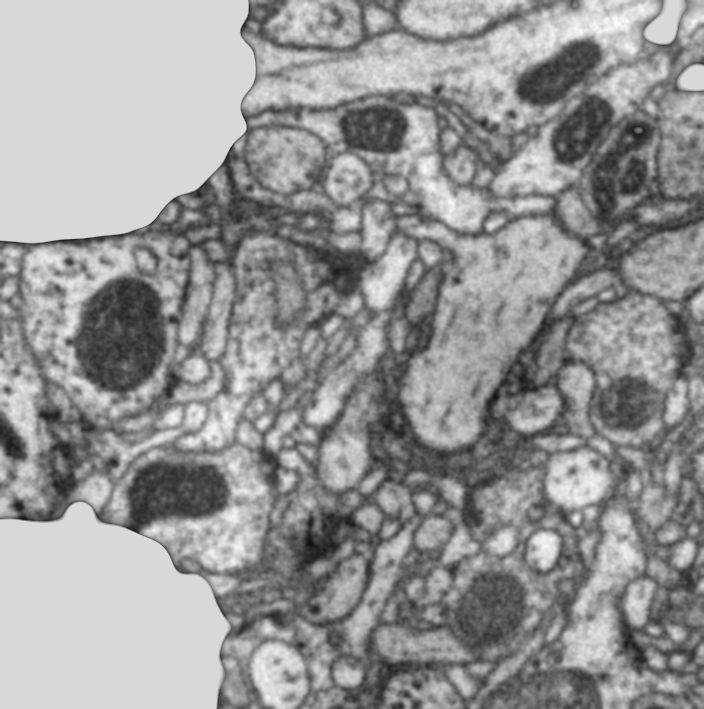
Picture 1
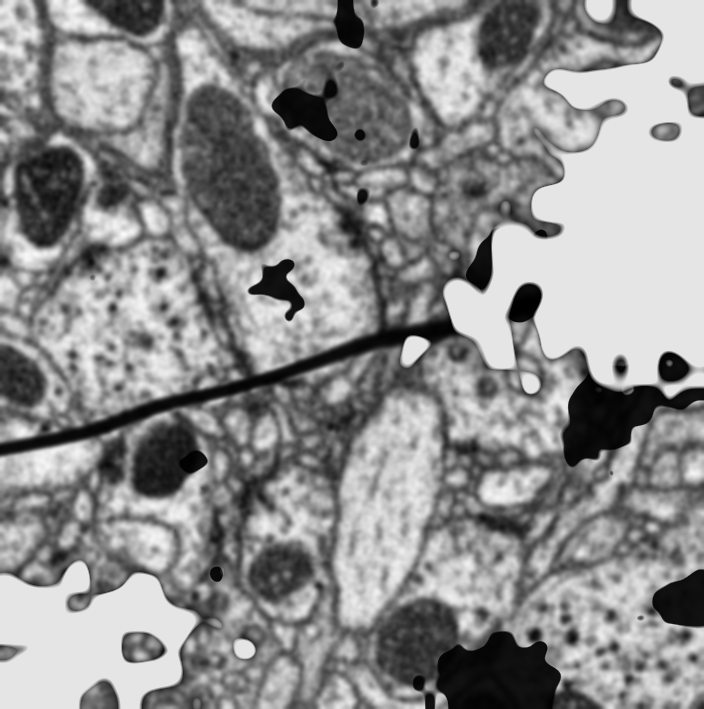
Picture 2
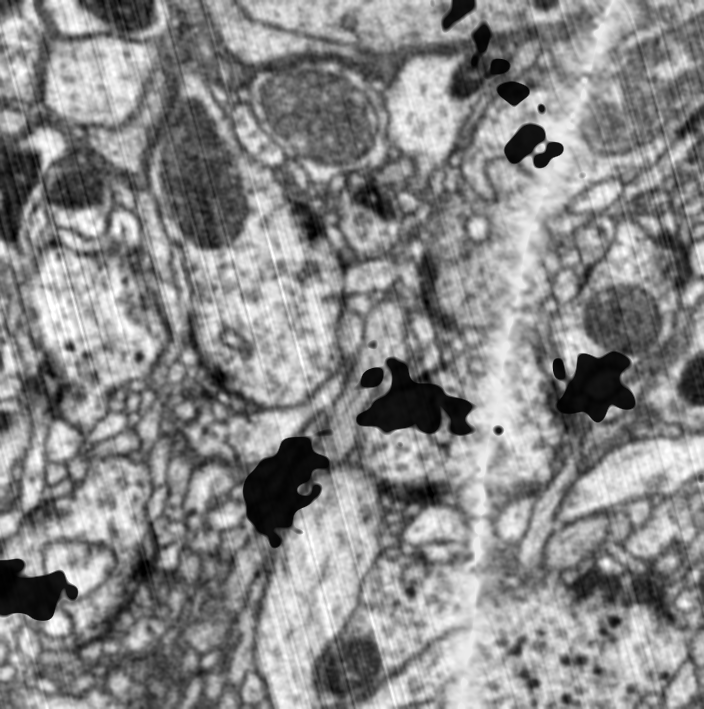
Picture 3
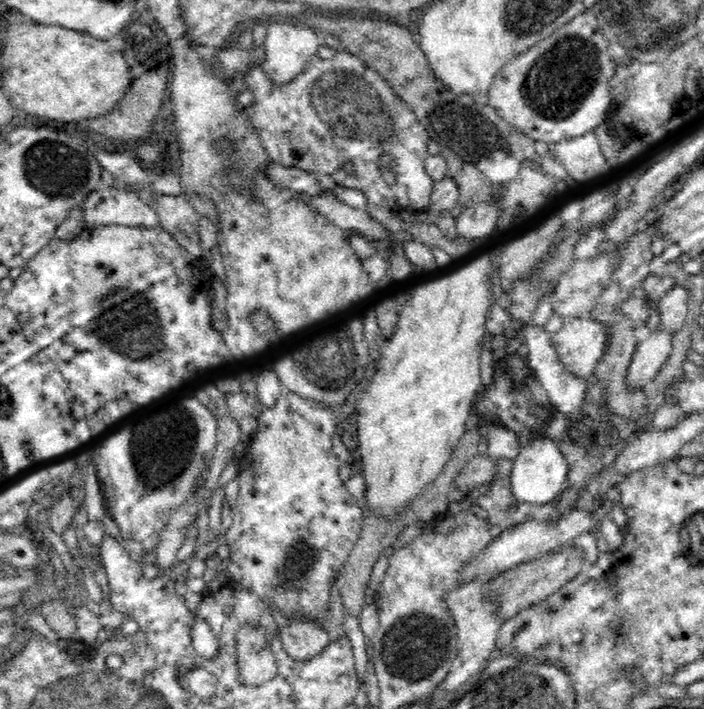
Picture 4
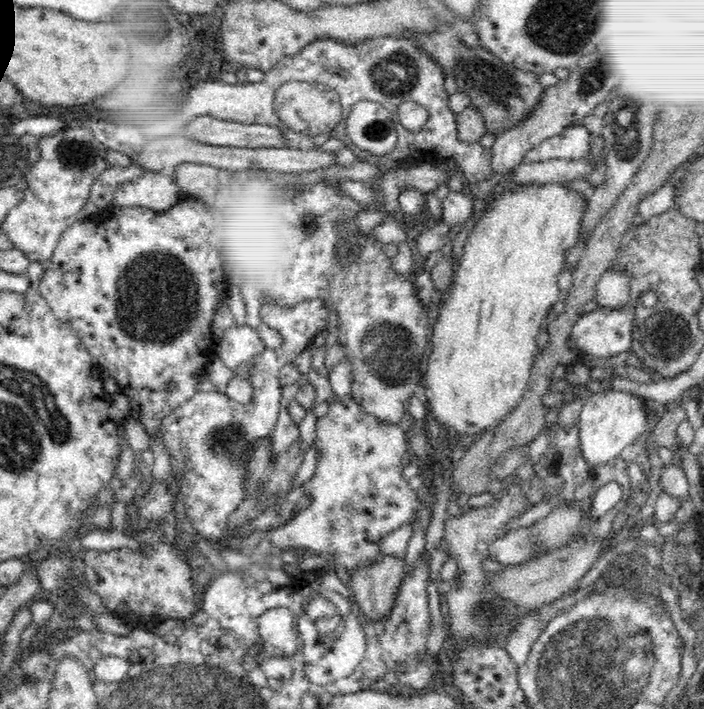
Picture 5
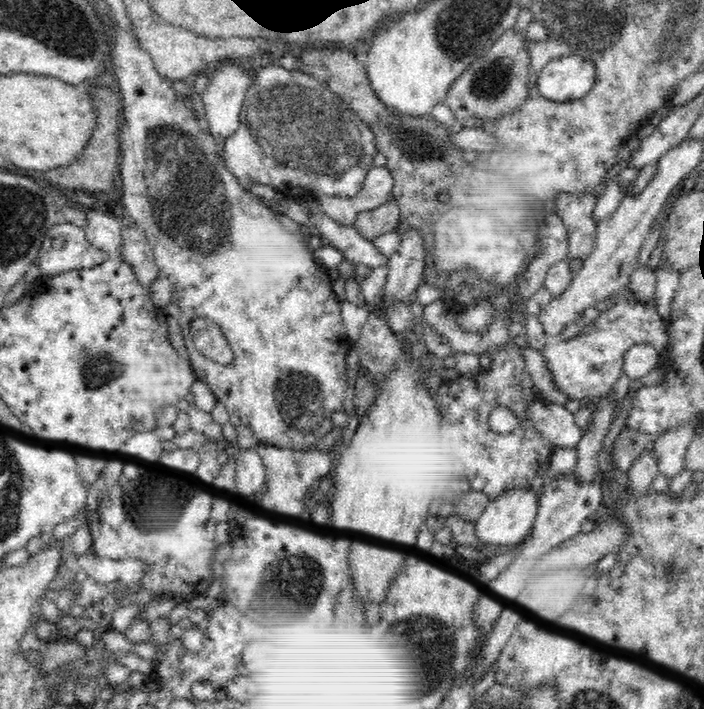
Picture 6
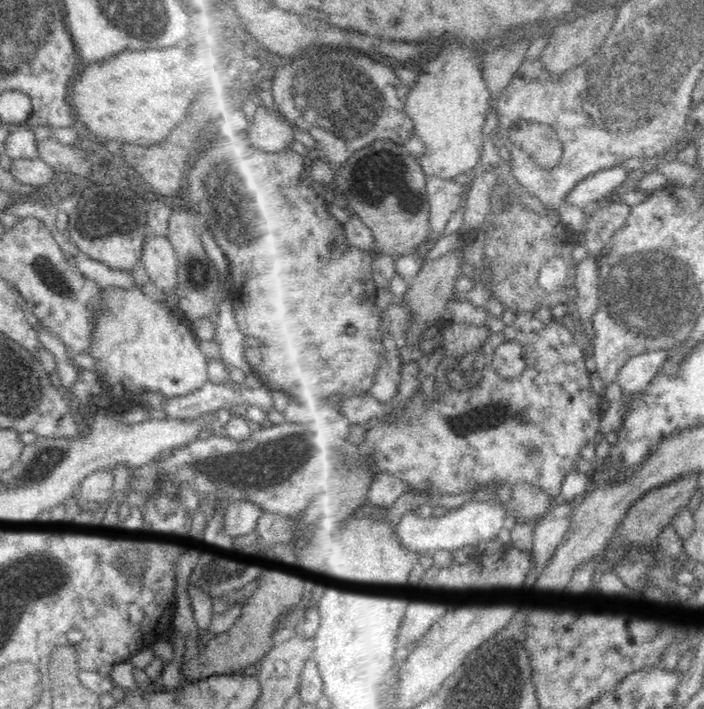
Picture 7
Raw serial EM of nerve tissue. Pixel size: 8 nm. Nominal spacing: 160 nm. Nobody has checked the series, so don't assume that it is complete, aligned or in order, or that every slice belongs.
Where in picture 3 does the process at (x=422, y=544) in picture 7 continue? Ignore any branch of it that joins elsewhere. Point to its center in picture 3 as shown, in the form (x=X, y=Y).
(x=439, y=522)

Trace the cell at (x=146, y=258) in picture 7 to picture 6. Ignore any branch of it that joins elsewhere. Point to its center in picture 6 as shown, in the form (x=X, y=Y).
(x=106, y=233)

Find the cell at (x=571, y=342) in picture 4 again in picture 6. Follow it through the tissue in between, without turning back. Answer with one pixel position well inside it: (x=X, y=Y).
(x=587, y=367)

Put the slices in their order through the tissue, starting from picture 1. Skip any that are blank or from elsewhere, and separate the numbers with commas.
1, 5, 4, 6, 2, 3, 7

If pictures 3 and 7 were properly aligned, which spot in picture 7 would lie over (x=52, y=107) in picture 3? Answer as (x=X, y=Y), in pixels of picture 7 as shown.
(x=75, y=126)

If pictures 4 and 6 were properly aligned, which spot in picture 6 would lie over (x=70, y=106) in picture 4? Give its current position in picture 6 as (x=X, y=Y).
(x=22, y=150)

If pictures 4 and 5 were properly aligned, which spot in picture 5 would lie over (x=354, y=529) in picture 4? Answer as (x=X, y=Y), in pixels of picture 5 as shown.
(x=416, y=510)

